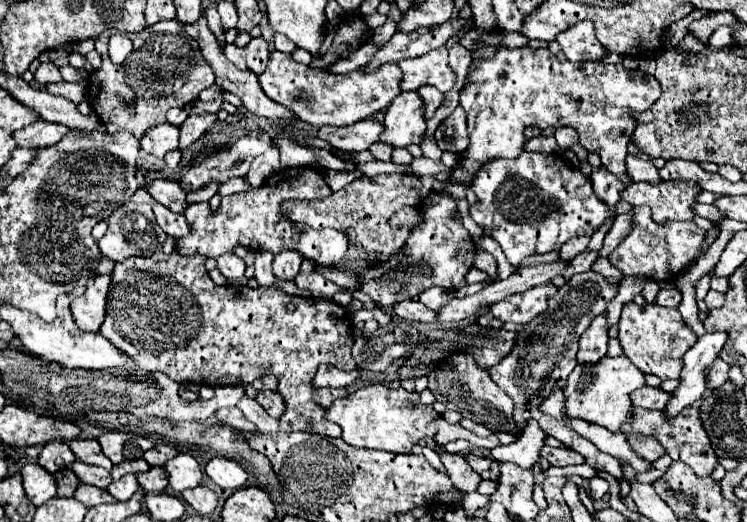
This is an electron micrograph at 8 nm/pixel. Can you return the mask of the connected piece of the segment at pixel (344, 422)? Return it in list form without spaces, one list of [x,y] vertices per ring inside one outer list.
[[[365,386],[347,398],[335,400],[327,410],[325,418],[339,424],[343,430],[343,440],[355,448],[371,448],[371,450],[385,450],[385,452],[397,452],[397,454],[409,454],[411,448],[423,440],[433,438],[439,446],[445,446],[453,440],[467,440],[469,444],[477,448],[492,450],[500,445],[495,434],[489,438],[479,438],[473,432],[467,432],[459,424],[447,424],[441,414],[433,410],[433,406],[425,406],[419,402],[417,394],[409,394],[403,388],[389,390],[387,386]]]

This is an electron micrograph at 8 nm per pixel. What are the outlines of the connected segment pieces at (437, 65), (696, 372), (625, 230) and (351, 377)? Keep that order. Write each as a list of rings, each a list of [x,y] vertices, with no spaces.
[[[447,48],[433,50],[419,58],[409,58],[399,64],[403,70],[401,88],[403,90],[417,90],[425,84],[435,86],[439,92],[449,92],[455,82],[455,74],[447,66]]]
[[[713,332],[703,334],[689,352],[683,356],[681,384],[671,392],[671,400],[663,408],[665,418],[675,418],[683,408],[701,400],[707,390],[707,372],[713,366],[713,360],[725,344],[725,334]]]
[[[627,212],[627,214],[619,214],[619,216],[615,218],[615,222],[613,222],[611,230],[607,232],[607,236],[605,236],[605,240],[603,240],[603,246],[601,246],[601,250],[599,250],[599,256],[601,256],[601,258],[603,258],[603,256],[609,256],[609,254],[619,246],[619,242],[629,234],[631,224],[633,224],[631,216],[633,216],[633,214]]]
[[[321,364],[317,374],[313,376],[313,386],[315,388],[321,388],[321,386],[331,386],[331,388],[343,388],[351,382],[355,382],[355,378],[359,376],[357,370],[351,370],[351,372],[345,372],[345,370],[339,370],[339,368],[333,368],[329,364]]]

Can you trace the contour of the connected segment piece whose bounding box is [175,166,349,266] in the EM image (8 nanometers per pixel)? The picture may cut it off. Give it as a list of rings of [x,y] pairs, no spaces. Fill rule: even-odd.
[[[301,166],[301,168],[283,168],[269,178],[269,182],[261,188],[255,188],[249,194],[231,194],[223,196],[221,204],[215,212],[211,212],[209,202],[189,204],[185,210],[187,224],[191,234],[185,238],[175,238],[175,250],[185,256],[203,254],[207,258],[217,258],[225,252],[233,252],[235,246],[243,244],[253,250],[267,250],[267,252],[281,252],[281,250],[297,250],[303,258],[311,258],[315,264],[333,264],[345,258],[345,250],[349,240],[345,234],[325,228],[313,230],[311,226],[303,226],[299,222],[289,220],[281,214],[281,204],[285,200],[321,200],[331,194],[331,188],[323,180],[321,172]]]

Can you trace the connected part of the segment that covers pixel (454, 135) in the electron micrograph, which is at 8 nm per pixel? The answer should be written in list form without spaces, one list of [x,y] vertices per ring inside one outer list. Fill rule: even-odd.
[[[457,106],[457,110],[437,126],[435,142],[441,150],[449,150],[453,154],[461,154],[469,146],[465,110],[461,106]]]

